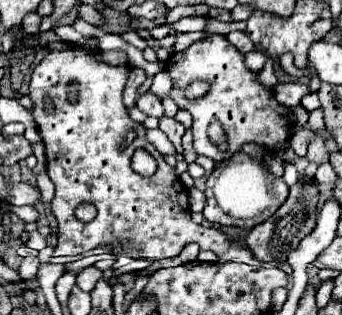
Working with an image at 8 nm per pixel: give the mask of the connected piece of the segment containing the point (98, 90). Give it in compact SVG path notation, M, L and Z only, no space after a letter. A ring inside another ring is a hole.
M72 47L66 51L50 51L42 63L34 69L30 79L30 99L34 103L32 115L38 125L40 137L46 147L46 171L56 187L56 197L52 201L52 213L58 219L58 247L54 255L82 255L92 251L100 245L110 247L112 251L122 251L132 259L146 259L156 261L164 257L176 257L188 243L198 243L200 249L210 249L218 255L220 261L240 261L248 265L260 265L260 261L252 255L252 251L238 241L228 239L222 229L204 229L202 225L190 219L190 205L188 205L188 189L180 183L174 167L170 167L164 157L146 141L146 129L128 117L128 109L122 103L122 89L128 77L128 65L110 67L86 49L86 47ZM44 97L48 97L54 109L48 113L44 111ZM128 131L136 131L136 139L126 151L120 151L124 135ZM136 149L146 149L158 163L158 169L152 177L140 177L132 171L130 161ZM80 203L92 203L98 209L98 215L92 223L82 223L76 219L74 209Z

